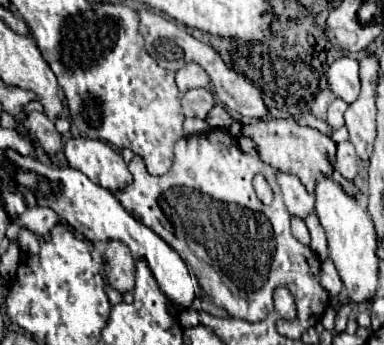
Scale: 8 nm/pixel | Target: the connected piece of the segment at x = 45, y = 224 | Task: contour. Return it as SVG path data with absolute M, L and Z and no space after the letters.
M34 207L34 209L26 209L20 217L16 217L16 223L20 227L26 227L42 237L48 237L48 231L54 227L54 223L62 221L52 209L48 207Z

